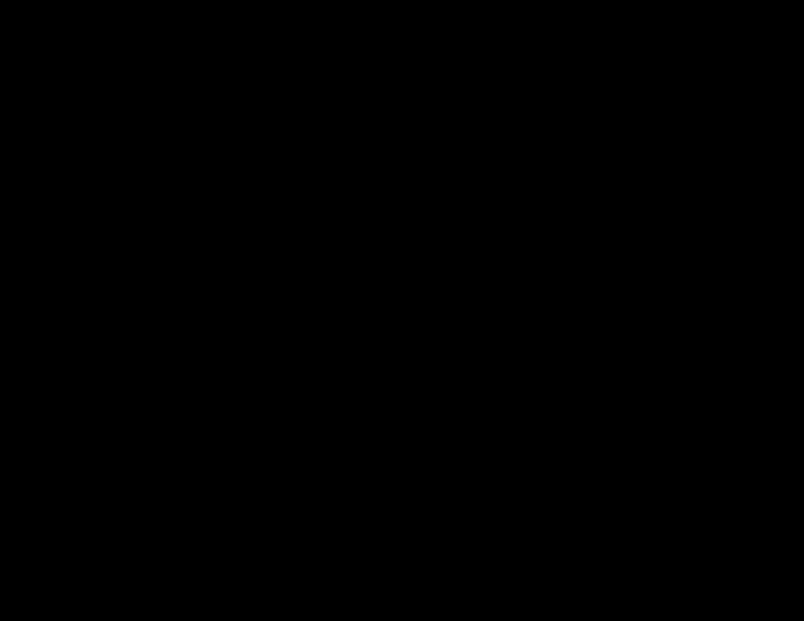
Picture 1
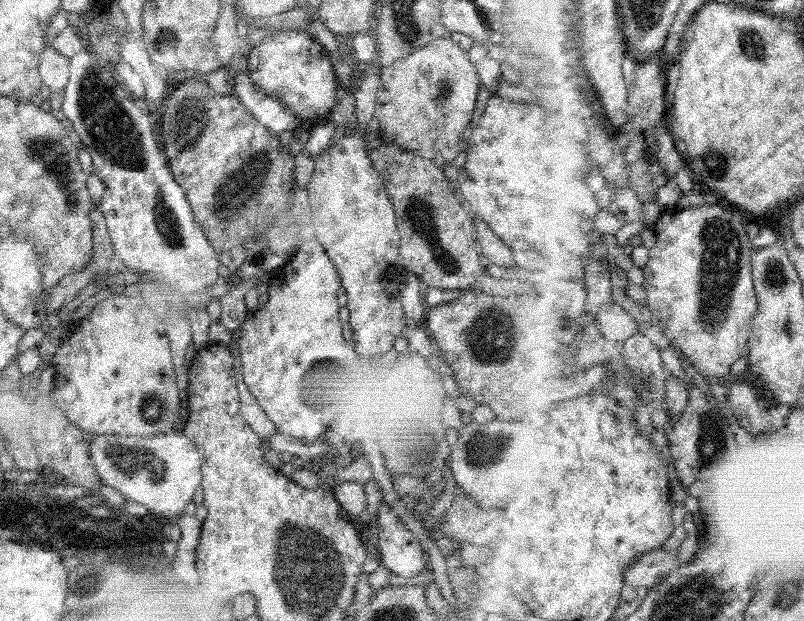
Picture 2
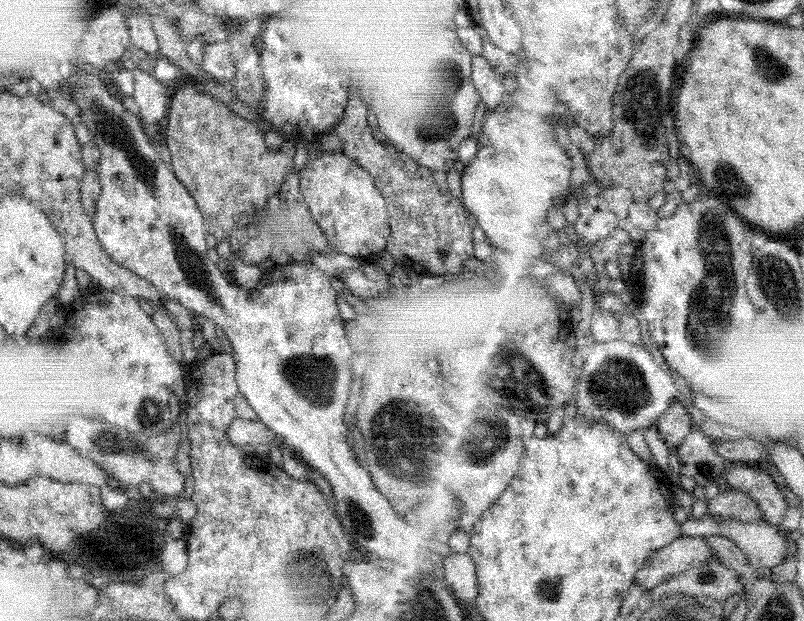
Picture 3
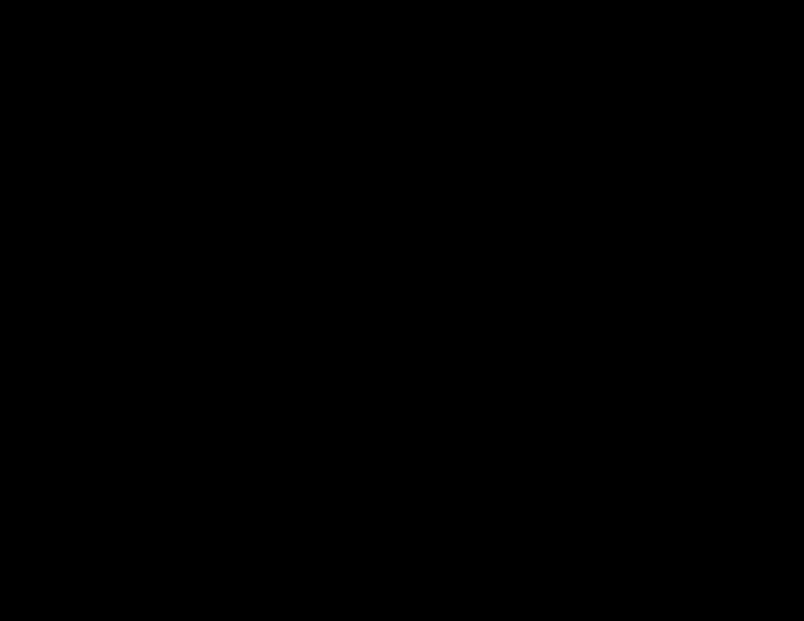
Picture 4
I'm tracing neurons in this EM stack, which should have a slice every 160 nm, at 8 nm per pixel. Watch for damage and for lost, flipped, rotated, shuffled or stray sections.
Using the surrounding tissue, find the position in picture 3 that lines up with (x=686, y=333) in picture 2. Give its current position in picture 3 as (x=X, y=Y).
(x=687, y=335)

